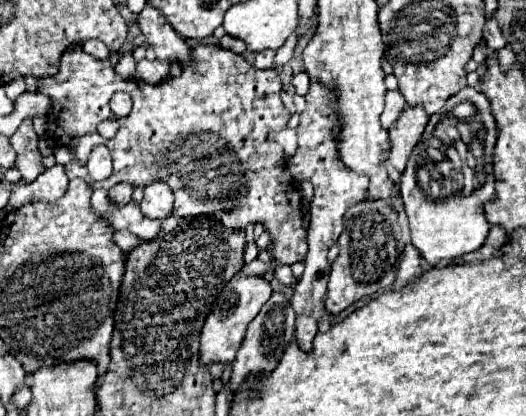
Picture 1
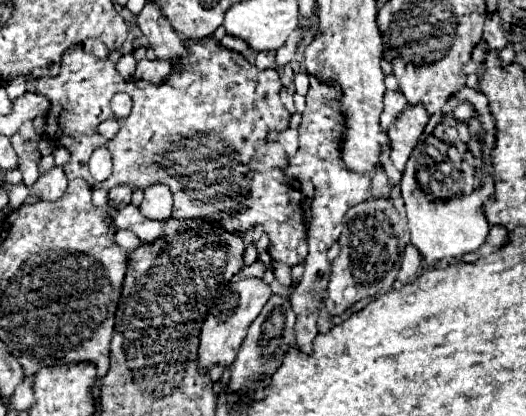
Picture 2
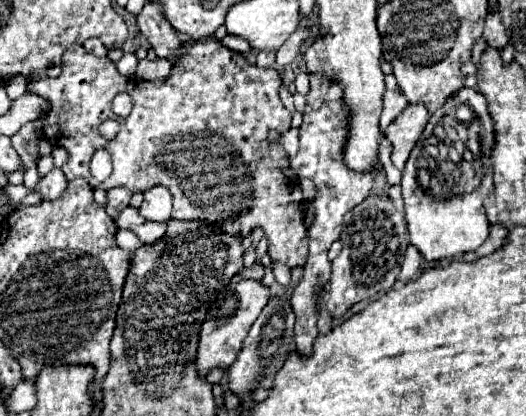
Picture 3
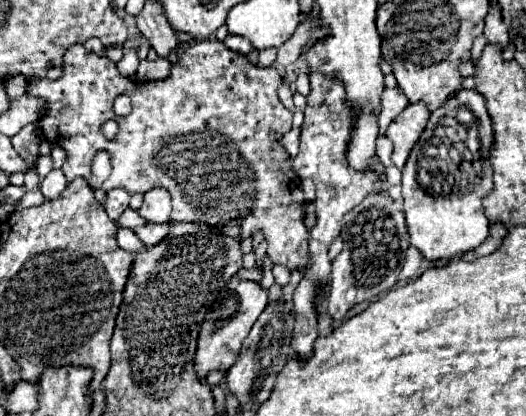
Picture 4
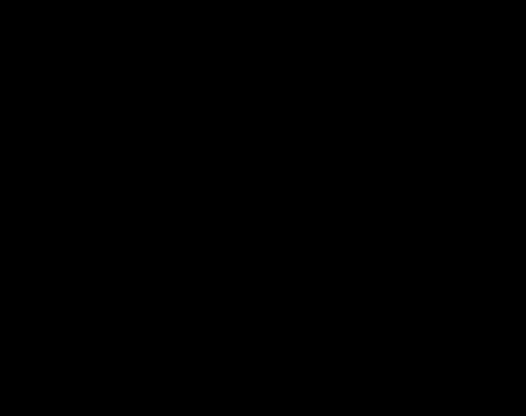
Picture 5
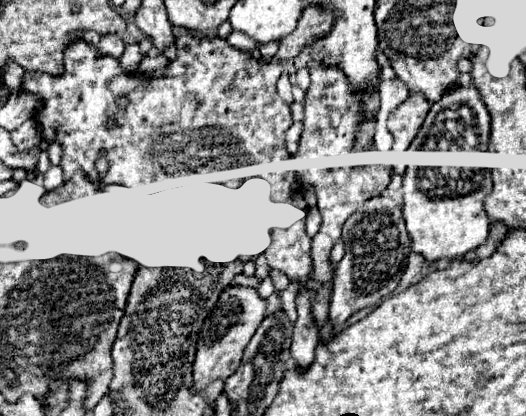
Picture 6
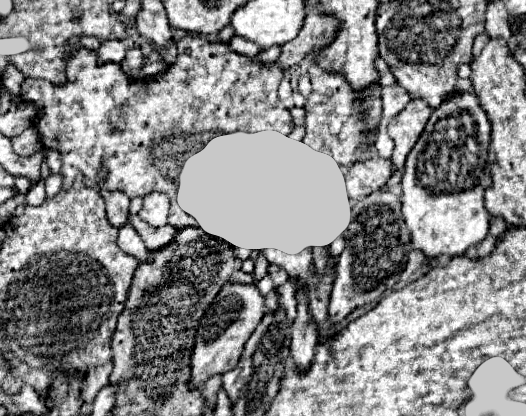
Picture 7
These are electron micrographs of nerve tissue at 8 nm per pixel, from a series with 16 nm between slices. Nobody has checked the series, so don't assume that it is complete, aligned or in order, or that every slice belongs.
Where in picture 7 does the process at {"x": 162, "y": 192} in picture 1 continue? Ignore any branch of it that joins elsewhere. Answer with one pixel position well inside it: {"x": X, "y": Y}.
{"x": 156, "y": 208}

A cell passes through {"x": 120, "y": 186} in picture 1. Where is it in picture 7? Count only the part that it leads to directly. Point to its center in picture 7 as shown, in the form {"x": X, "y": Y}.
{"x": 117, "y": 203}

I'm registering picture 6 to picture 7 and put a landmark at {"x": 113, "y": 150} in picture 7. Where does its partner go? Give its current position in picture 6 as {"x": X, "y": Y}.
{"x": 112, "y": 145}

